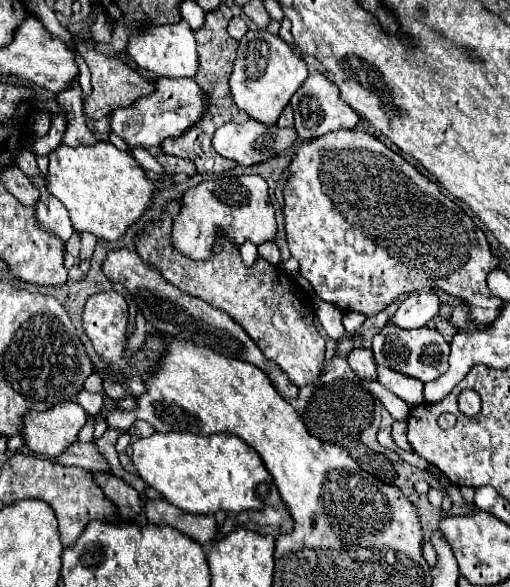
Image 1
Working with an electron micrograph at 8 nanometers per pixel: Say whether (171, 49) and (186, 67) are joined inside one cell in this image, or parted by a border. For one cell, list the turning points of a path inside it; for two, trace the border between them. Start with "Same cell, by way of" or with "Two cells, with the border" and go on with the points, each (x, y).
Same cell, by way of (187, 63)

